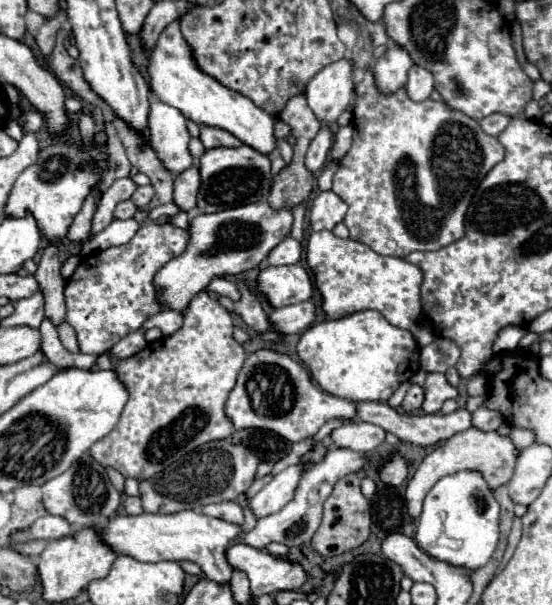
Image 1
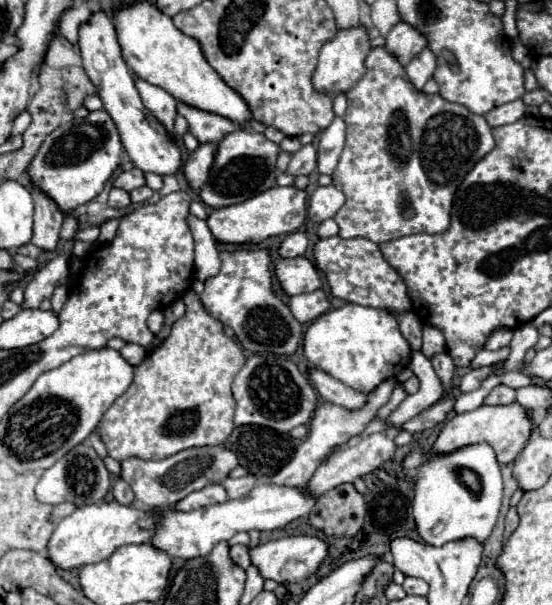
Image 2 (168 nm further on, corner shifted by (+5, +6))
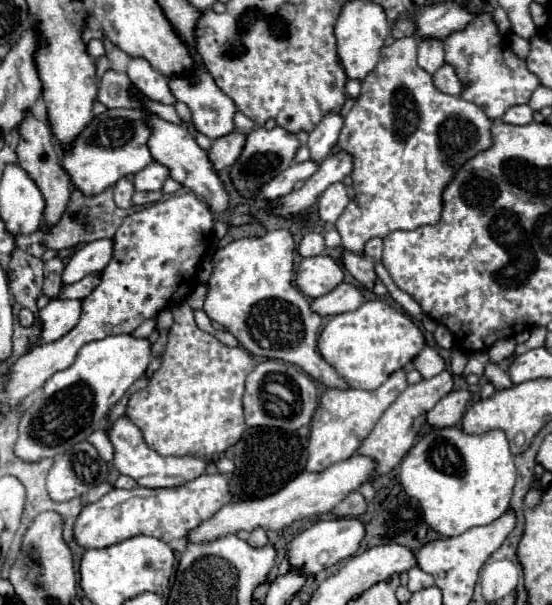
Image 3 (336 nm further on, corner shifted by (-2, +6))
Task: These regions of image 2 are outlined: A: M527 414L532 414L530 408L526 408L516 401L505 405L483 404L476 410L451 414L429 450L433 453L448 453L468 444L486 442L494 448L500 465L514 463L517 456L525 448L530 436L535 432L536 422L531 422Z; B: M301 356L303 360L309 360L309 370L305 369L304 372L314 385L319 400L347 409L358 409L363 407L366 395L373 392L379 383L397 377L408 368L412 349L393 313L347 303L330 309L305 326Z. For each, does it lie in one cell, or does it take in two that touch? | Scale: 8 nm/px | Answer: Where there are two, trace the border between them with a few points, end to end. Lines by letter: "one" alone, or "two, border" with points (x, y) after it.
A: one
B: two, border (309, 366), (318, 367), (366, 394)

